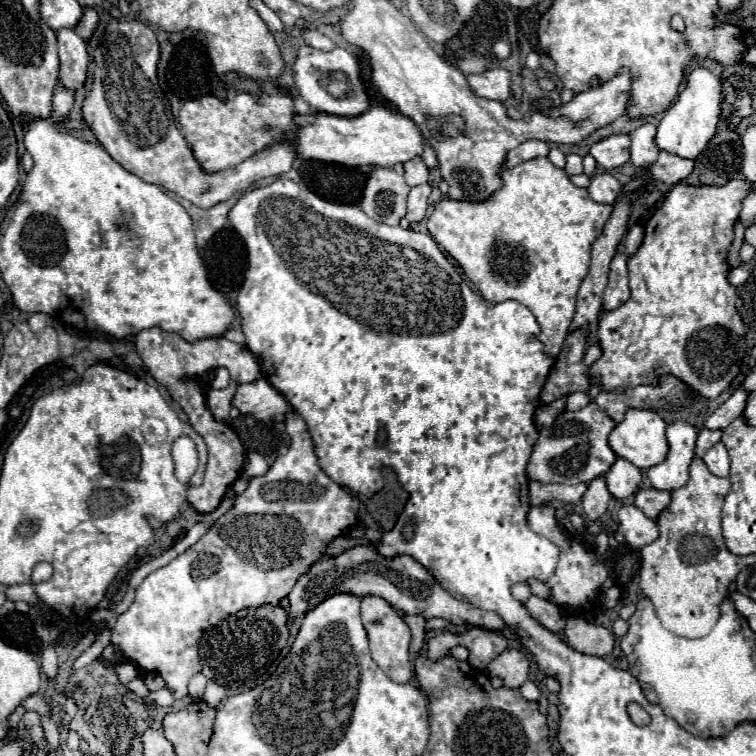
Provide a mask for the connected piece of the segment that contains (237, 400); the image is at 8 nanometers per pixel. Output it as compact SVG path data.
M264 377L254 385L238 385L232 405L264 423L282 423L284 413L290 411L288 401Z

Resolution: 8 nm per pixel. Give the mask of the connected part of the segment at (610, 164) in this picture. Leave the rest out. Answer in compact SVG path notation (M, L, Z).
M610 135L592 145L590 155L604 169L620 167L628 161L628 135Z

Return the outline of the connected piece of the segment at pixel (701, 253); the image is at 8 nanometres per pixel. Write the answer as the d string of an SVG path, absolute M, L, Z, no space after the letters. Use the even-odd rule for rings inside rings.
M732 179L722 187L710 187L710 185L702 185L702 187L692 187L686 183L678 183L668 197L664 199L662 207L656 209L656 213L652 215L652 221L646 223L644 227L644 241L640 245L640 249L628 257L628 279L630 279L630 299L620 305L614 311L604 311L600 323L598 323L598 345L602 349L602 357L590 367L590 383L600 387L600 391L624 391L626 387L638 387L638 385L654 385L658 383L658 379L662 375L674 375L676 379L680 379L690 393L696 393L700 397L706 399L716 399L722 391L726 391L732 383L732 379L738 375L744 353L746 353L746 341L744 341L744 323L742 317L736 311L736 287L728 283L728 275L730 275L730 263L728 263L728 249L730 243L734 239L734 223L738 219L740 213L740 203L744 199L744 191L748 191L748 183L744 183L742 179ZM698 235L706 235L706 247L704 241L698 241Z

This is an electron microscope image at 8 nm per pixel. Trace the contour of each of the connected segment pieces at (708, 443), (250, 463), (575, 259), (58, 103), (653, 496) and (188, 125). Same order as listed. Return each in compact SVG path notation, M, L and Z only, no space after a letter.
M704 429L698 439L696 439L696 449L694 449L694 457L702 457L712 445L716 445L722 437L722 431L708 431Z
M248 453L246 465L244 465L244 475L252 479L252 477L264 475L266 471L268 471L268 463L264 461L264 457L258 455L258 453Z
M536 157L524 161L502 175L502 187L494 191L484 201L454 201L442 199L436 203L426 227L434 241L446 249L448 255L456 259L466 277L474 283L474 287L482 293L482 297L490 303L498 303L504 299L514 299L526 305L542 327L540 341L544 345L544 353L552 359L558 357L560 347L568 335L568 327L572 323L576 311L576 293L580 281L588 273L590 265L590 247L602 235L606 221L610 219L612 205L602 205L590 199L588 191L576 187L564 169L554 167L548 157Z
M60 83L54 89L54 97L52 97L52 113L50 113L50 121L52 123L62 123L68 113L74 107L74 95L70 91L64 91L64 87L60 87Z
M640 489L636 493L634 505L650 519L656 519L658 513L668 507L670 503L670 493L668 491L658 491L658 489Z
M240 93L232 101L222 103L212 95L190 99L180 109L180 129L184 139L188 141L198 165L208 171L224 171L230 169L244 159L252 157L256 151L276 143L282 133L294 121L294 105L290 97L282 95L266 95L260 97Z

